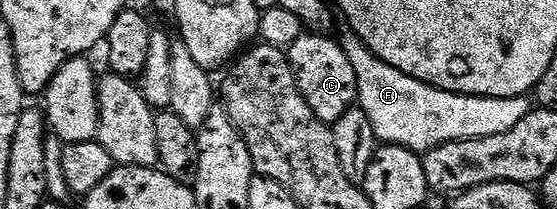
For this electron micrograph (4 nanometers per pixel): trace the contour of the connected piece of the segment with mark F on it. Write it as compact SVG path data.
M352 31L340 34L339 40L347 51L347 59L351 59L351 67L355 67L359 108L371 119L371 131L375 131L378 142L402 145L424 155L449 141L503 135L531 111L528 96L469 97L465 93L448 93L383 63Z

